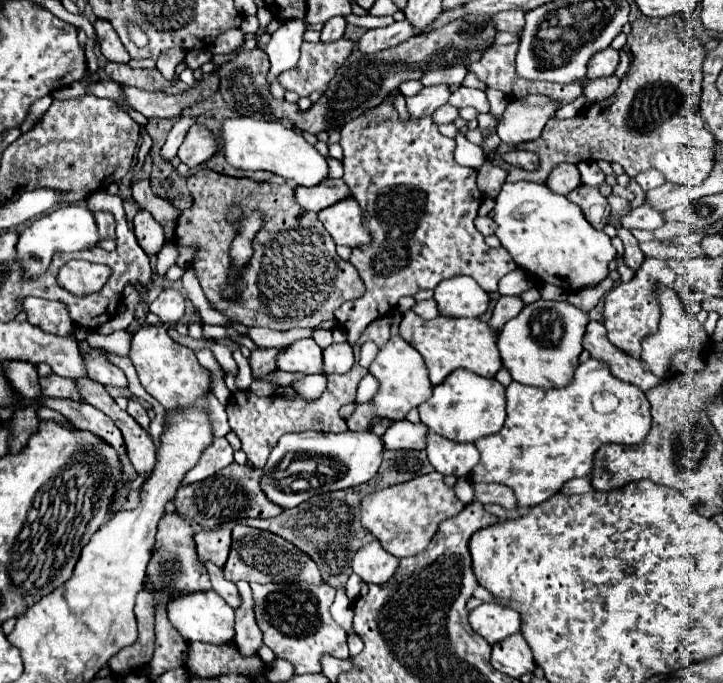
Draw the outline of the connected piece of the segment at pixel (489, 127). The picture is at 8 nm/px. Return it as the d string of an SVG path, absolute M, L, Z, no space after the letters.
M480 113L477 117L477 121L478 128L482 134L496 130L497 122L489 113Z

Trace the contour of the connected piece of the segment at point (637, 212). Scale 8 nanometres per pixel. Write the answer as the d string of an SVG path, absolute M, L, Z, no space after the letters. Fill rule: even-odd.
M646 204L634 208L622 218L622 226L626 230L656 230L662 224L664 224L662 214L658 214L658 210L650 210L650 206Z

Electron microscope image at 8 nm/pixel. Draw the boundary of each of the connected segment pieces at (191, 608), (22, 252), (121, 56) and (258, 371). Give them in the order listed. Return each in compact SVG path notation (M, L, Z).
M208 590L208 594L190 594L174 598L168 606L168 620L186 642L226 644L234 638L234 610L214 590Z
M72 204L72 206L62 206L56 212L42 216L34 220L26 230L20 232L18 240L18 260L22 262L24 276L38 276L46 266L50 266L50 260L54 252L76 252L76 250L90 250L98 242L98 228L96 220L90 208Z
M96 22L94 28L96 28L96 34L98 34L98 44L100 44L100 50L102 50L104 58L108 62L128 64L130 62L130 54L122 46L118 34L114 34L110 22Z
M256 348L252 350L252 358L250 358L250 368L252 368L252 376L264 376L268 372L274 372L276 366L276 358L282 352L282 348Z

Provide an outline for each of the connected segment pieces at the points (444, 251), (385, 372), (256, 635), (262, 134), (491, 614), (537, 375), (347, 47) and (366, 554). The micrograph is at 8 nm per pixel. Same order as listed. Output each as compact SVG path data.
M382 102L360 118L354 118L344 124L340 132L340 146L344 148L344 180L352 190L354 200L362 200L364 226L372 232L370 246L358 248L350 256L350 264L358 270L366 292L364 296L344 302L334 310L336 322L348 334L348 342L354 344L372 320L388 316L388 312L398 306L402 296L414 296L418 290L426 288L434 290L446 278L464 274L474 278L486 292L496 292L498 280L512 272L516 264L506 250L488 248L484 244L484 236L474 226L482 192L476 186L476 170L456 164L456 142L442 136L430 116L400 120L390 102Z
M392 336L386 346L382 346L370 364L368 372L378 380L378 392L372 402L358 404L354 414L348 420L350 430L368 430L372 418L390 418L390 420L402 420L410 408L420 406L432 396L432 384L428 380L428 368L424 364L424 358L418 354L414 346L410 346L402 336Z
M248 582L236 584L242 594L242 606L236 610L236 638L234 644L242 656L254 656L262 646L262 632L254 620L254 602Z
M232 118L222 126L222 152L228 164L242 170L268 170L296 186L318 186L328 178L328 160L304 136L282 122L260 122L254 118Z
M486 602L470 612L470 626L490 646L494 646L520 630L520 616L506 606Z
M538 300L534 304L528 304L498 332L498 352L502 366L510 372L514 382L544 390L564 388L572 382L570 378L574 378L586 324L588 314L568 302Z
M344 38L330 44L302 42L302 54L296 68L280 74L282 86L300 96L310 96L314 90L324 92L336 70L350 56L352 48L354 44Z
M370 542L358 550L352 558L352 568L354 572L366 582L366 584L384 584L388 582L396 570L398 570L400 560L394 558L392 554L386 554L380 546L380 542Z

